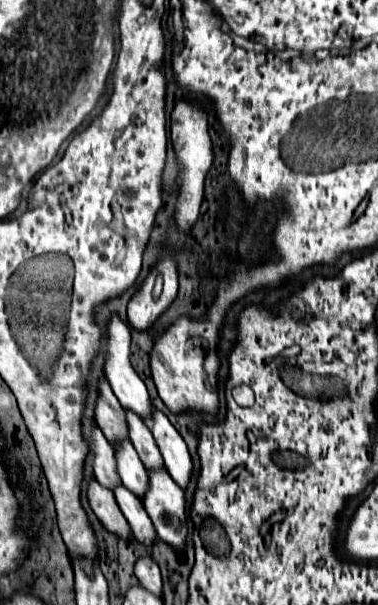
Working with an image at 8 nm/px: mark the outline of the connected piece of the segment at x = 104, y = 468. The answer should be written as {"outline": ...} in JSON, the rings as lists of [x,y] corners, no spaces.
{"outline":[[[92,422],[90,448],[94,454],[94,476],[102,482],[102,486],[114,488],[120,482],[120,476],[114,466],[114,448],[106,440],[106,436],[100,432],[96,422]]]}

